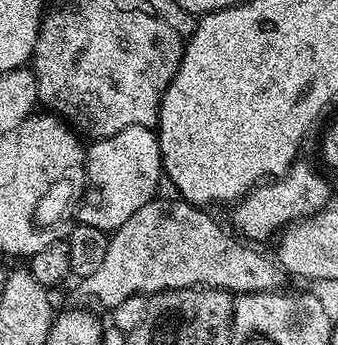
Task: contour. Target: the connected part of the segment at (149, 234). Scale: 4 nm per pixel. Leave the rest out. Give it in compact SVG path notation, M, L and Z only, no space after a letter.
M155 198L147 202L144 206L140 206L140 210L136 210L136 214L132 214L132 218L128 218L128 222L124 222L124 226L120 226L110 236L108 242L108 254L104 258L103 264L96 270L96 274L92 274L88 279L81 281L80 287L82 292L90 300L95 300L99 304L99 309L106 308L112 310L116 306L120 306L120 302L124 302L124 298L132 298L139 294L153 294L156 292L167 292L173 288L223 288L225 292L231 294L245 294L247 292L273 292L281 289L285 280L288 280L287 273L283 272L280 265L273 259L270 260L262 252L257 252L257 247L251 246L249 243L243 242L237 235L229 236L212 217L209 211L203 210L199 205L190 204L181 198L173 198L174 200L162 200L163 198Z

